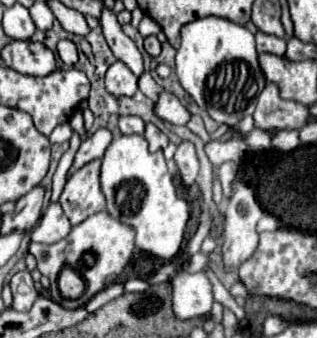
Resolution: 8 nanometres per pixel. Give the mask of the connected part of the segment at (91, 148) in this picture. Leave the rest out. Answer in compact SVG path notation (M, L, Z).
M98 129L96 133L88 135L88 139L84 139L80 149L76 151L76 157L74 157L74 163L72 163L72 169L68 175L72 175L82 165L86 165L94 159L100 159L104 155L106 147L110 145L110 141L112 141L112 133L108 129Z

